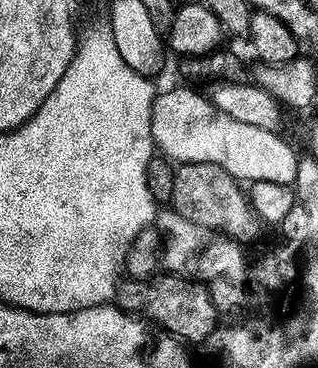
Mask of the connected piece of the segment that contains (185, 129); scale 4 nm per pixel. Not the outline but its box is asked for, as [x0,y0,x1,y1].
[154,86,300,186]

